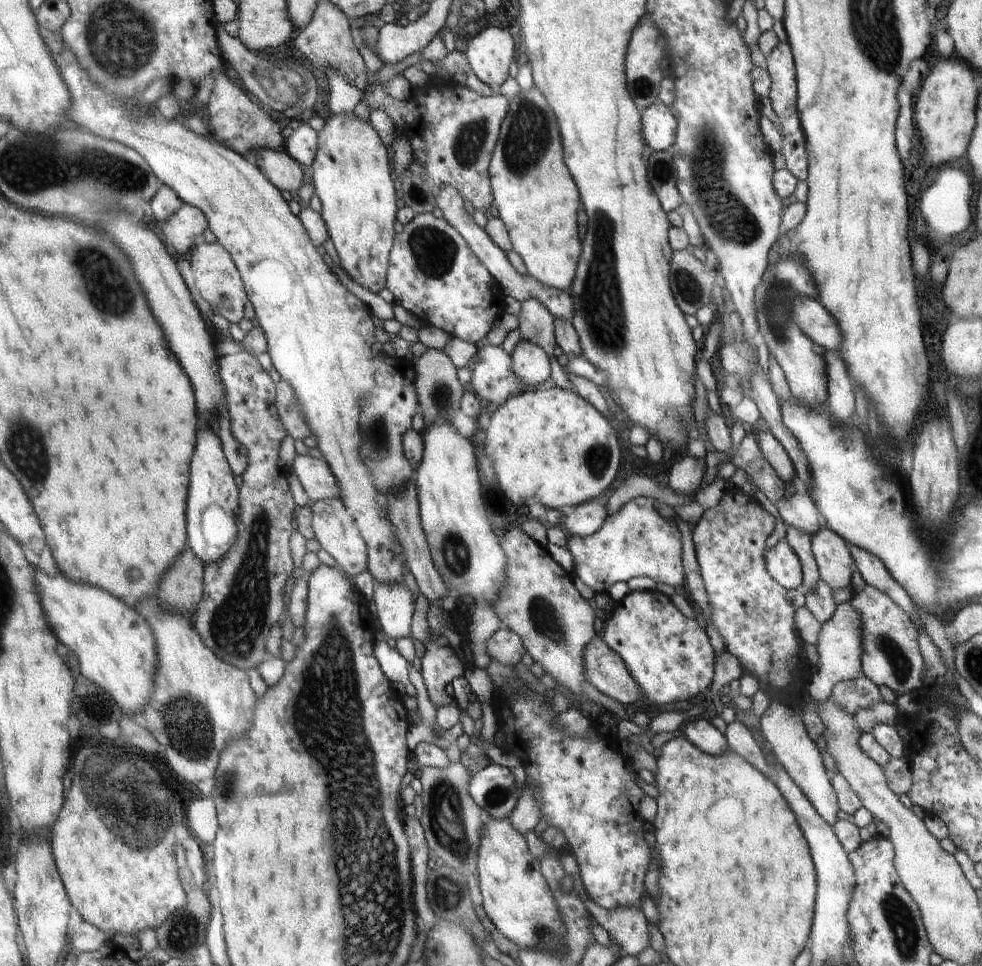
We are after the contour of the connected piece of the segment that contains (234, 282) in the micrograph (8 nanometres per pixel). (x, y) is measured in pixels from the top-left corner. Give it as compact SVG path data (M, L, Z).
M202 240L197 248L189 256L193 267L196 285L203 298L208 301L216 314L226 317L231 324L238 324L244 316L244 302L246 302L246 294L244 294L244 286L240 280L239 270L234 266L234 257L230 254L230 250L224 244L208 243Z

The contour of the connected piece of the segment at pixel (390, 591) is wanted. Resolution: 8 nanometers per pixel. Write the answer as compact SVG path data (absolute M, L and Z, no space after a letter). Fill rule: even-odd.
M375 584L373 598L376 604L376 618L380 630L386 637L398 640L410 637L416 608L412 592L406 585Z

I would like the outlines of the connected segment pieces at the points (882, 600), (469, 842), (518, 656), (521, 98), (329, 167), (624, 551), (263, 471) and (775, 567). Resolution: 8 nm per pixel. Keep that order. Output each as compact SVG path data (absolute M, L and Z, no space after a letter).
M866 584L859 592L853 592L850 604L860 614L862 624L862 675L879 686L887 686L898 695L914 695L922 685L920 675L925 666L918 644L918 632L914 623L886 592Z
M448 760L444 768L418 767L416 777L422 783L423 814L419 817L428 848L436 854L438 862L450 866L462 876L475 876L480 834L484 828L484 815L468 792L470 772L460 761Z
M502 627L494 632L486 642L486 652L490 660L500 662L502 666L513 667L522 660L525 648L516 632Z
M532 86L530 90L520 90L509 100L509 112L501 124L500 138L493 151L489 164L489 176L492 178L493 202L498 210L512 242L512 249L522 258L527 274L534 280L546 284L548 288L566 290L576 276L576 262L580 256L580 238L576 232L576 212L580 196L576 184L562 160L562 140L557 117L546 96Z
M354 113L333 114L325 123L324 128L317 132L318 148L311 164L315 192L322 205L320 214L346 274L370 292L379 293L386 288L386 268L389 268L390 251L394 246L394 222L398 210L390 178L388 152L371 123L360 120Z
M636 497L618 510L616 514L608 515L604 524L590 536L570 535L567 537L566 547L572 554L574 560L574 572L590 590L594 593L608 593L612 584L624 581L627 583L637 576L647 576L658 584L670 584L679 586L685 581L685 574L682 572L682 560L680 560L680 530L676 526L670 526L660 518L656 508L650 498Z
M240 351L228 355L221 361L221 374L226 386L226 404L231 420L234 438L244 446L248 454L248 468L242 476L242 503L238 512L240 534L234 548L222 562L212 562L206 566L205 599L195 619L202 640L222 657L222 660L234 664L234 668L256 669L260 664L272 658L267 651L270 632L282 624L290 612L290 596L286 593L286 584L298 572L294 564L294 531L298 531L298 496L294 496L294 480L290 480L291 471L280 464L280 448L288 432L278 414L277 388L274 376L266 371L266 364L258 360L254 352Z
M782 538L766 552L766 568L770 576L778 581L786 590L801 590L804 582L804 569L797 552L790 548L787 538Z

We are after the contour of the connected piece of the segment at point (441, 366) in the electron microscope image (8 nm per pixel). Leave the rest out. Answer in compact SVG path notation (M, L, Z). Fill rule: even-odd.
M428 347L428 350L416 360L414 369L418 374L415 380L415 390L418 392L426 427L430 424L438 424L438 422L454 424L454 416L458 410L461 410L459 404L465 390L458 380L457 368L454 368L450 358L444 354L444 351Z

